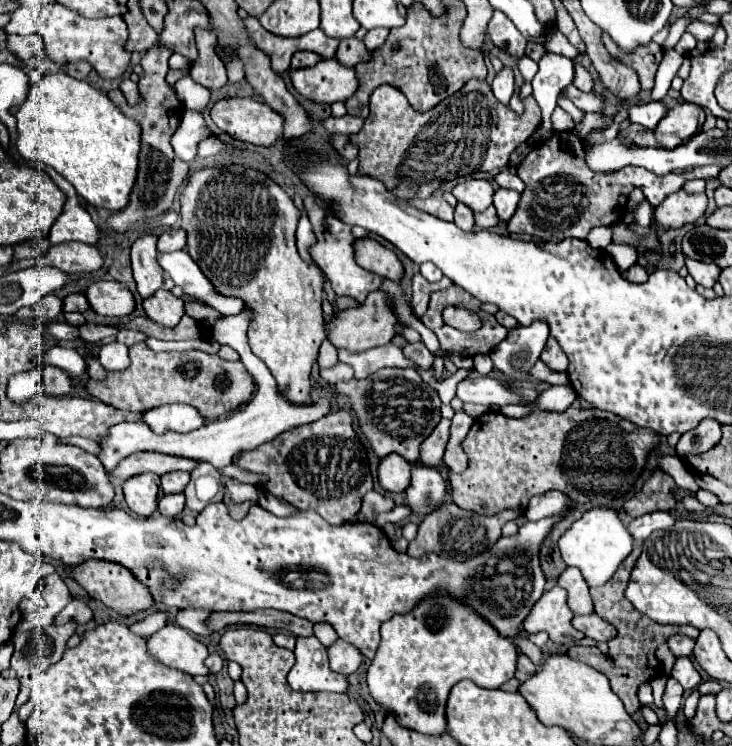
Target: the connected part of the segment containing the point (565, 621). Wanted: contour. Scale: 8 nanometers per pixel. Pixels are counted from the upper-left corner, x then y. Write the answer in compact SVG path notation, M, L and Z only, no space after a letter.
M560 586L544 592L544 596L532 606L530 614L524 620L524 630L532 632L548 632L550 640L556 644L578 644L582 632L572 628L572 612L566 604L566 592Z

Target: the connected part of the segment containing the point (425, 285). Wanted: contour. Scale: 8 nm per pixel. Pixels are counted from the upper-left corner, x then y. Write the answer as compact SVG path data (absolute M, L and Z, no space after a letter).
M416 274L412 278L412 310L414 310L414 316L422 318L422 314L428 308L430 294L436 292L436 290L446 290L450 284L452 282L448 278L442 278L440 282L430 284L422 274Z

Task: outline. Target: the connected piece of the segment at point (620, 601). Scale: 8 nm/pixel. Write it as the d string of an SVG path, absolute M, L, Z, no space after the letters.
M636 544L634 550L628 554L628 560L624 560L624 564L620 564L620 568L616 570L618 576L612 576L606 584L598 586L598 588L590 588L590 596L592 596L592 602L594 602L594 614L598 614L600 618L608 620L614 624L614 628L618 630L618 636L614 636L612 640L608 640L608 648L610 648L610 656L614 658L614 662L608 662L604 658L604 654L594 648L594 646L572 646L568 648L566 656L568 658L574 658L578 662L584 662L588 666L592 666L594 670L602 672L608 680L610 680L610 686L614 690L614 694L624 702L626 706L626 712L628 714L634 714L638 708L640 708L640 702L638 702L638 688L646 682L650 682L656 674L656 670L660 672L662 664L660 660L656 658L656 650L660 644L664 644L670 636L674 634L684 634L688 638L696 638L700 630L692 628L692 626L672 626L672 624L652 624L652 620L646 620L646 616L640 616L636 612L636 608L624 598L624 588L628 584L628 578L630 578L630 570L634 566L634 562L638 560L642 552L642 546Z

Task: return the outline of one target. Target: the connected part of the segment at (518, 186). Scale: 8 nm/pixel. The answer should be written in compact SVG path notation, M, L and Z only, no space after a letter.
M504 168L496 174L496 184L500 188L510 188L510 190L516 190L516 192L522 192L524 190L524 182L518 178L516 170L514 168Z

